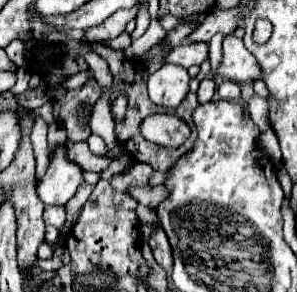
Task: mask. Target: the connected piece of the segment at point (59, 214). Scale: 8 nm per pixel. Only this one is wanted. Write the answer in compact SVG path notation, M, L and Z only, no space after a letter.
M45 207L43 219L45 219L45 223L59 229L65 223L65 209L63 207Z

